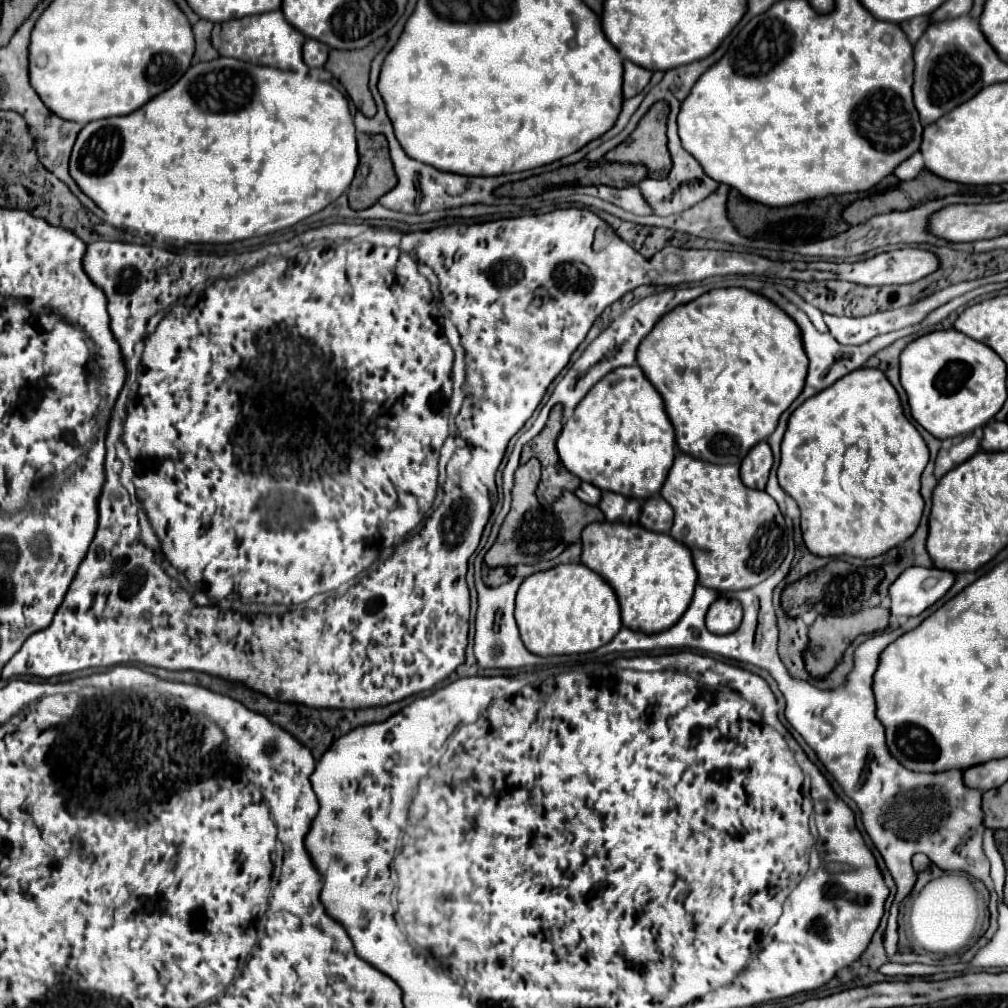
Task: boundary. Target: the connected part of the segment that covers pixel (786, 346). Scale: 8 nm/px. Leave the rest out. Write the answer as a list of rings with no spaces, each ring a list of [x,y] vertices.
[[[730,287],[730,289],[712,289],[700,297],[696,297],[690,303],[684,303],[680,307],[674,307],[672,311],[668,311],[666,315],[662,315],[656,323],[656,327],[644,337],[644,341],[638,347],[638,365],[644,371],[646,379],[656,387],[656,391],[662,395],[664,405],[666,405],[666,413],[676,429],[676,443],[678,447],[700,459],[700,461],[708,461],[708,463],[740,463],[744,459],[744,455],[760,441],[766,441],[772,431],[778,425],[780,415],[790,407],[790,403],[802,393],[804,389],[804,381],[808,375],[808,357],[804,353],[804,345],[802,345],[802,331],[796,325],[794,319],[790,319],[790,315],[786,315],[776,303],[772,303],[770,299],[766,299],[760,293],[754,293],[750,289],[744,287]]]

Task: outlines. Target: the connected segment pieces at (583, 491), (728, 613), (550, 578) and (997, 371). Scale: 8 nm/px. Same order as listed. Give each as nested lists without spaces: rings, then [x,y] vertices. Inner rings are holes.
[[[580,483],[580,487],[578,487],[574,493],[576,493],[584,503],[590,503],[590,505],[598,505],[600,495],[602,495],[602,491],[600,491],[598,487],[590,485],[590,483]]]
[[[720,597],[716,599],[706,615],[706,627],[710,633],[728,635],[736,631],[742,623],[742,605],[736,599]]]
[[[582,563],[556,565],[526,577],[516,595],[516,623],[526,649],[534,655],[572,655],[594,651],[622,629],[614,589]]]
[[[956,329],[932,331],[908,343],[900,355],[900,383],[906,389],[912,417],[936,439],[968,435],[976,427],[984,427],[1002,409],[1006,401],[1004,361],[990,347],[970,339]]]

